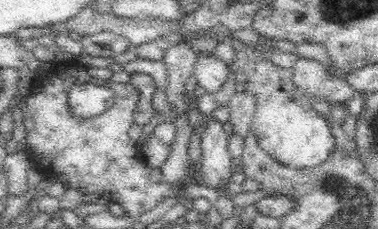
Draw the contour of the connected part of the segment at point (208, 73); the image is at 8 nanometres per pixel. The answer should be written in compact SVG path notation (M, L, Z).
M199 52L193 64L192 75L207 93L217 92L227 78L227 65L209 52Z

